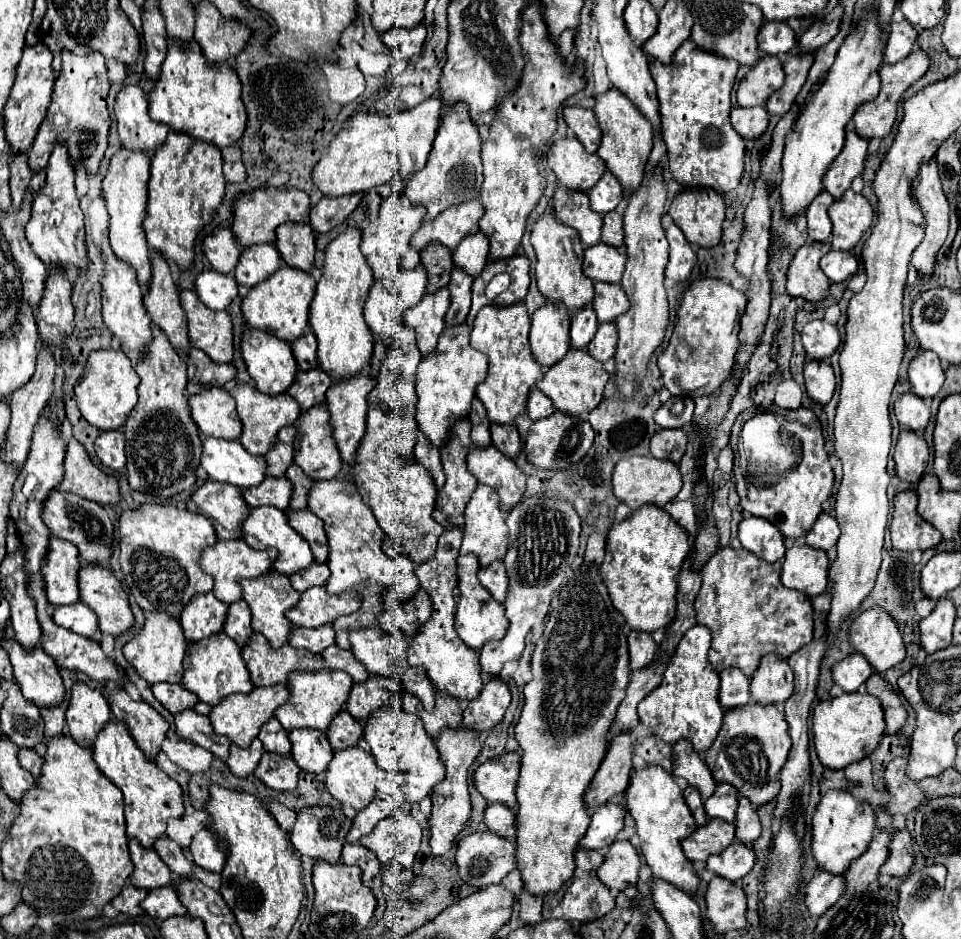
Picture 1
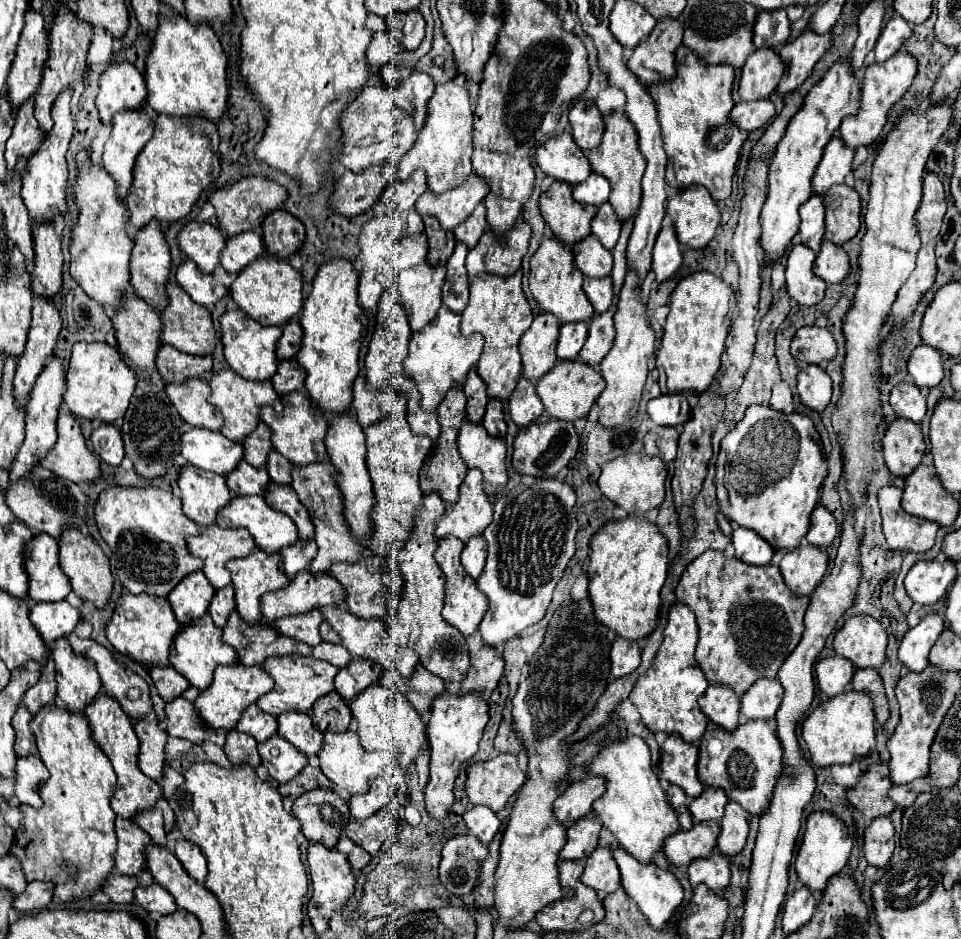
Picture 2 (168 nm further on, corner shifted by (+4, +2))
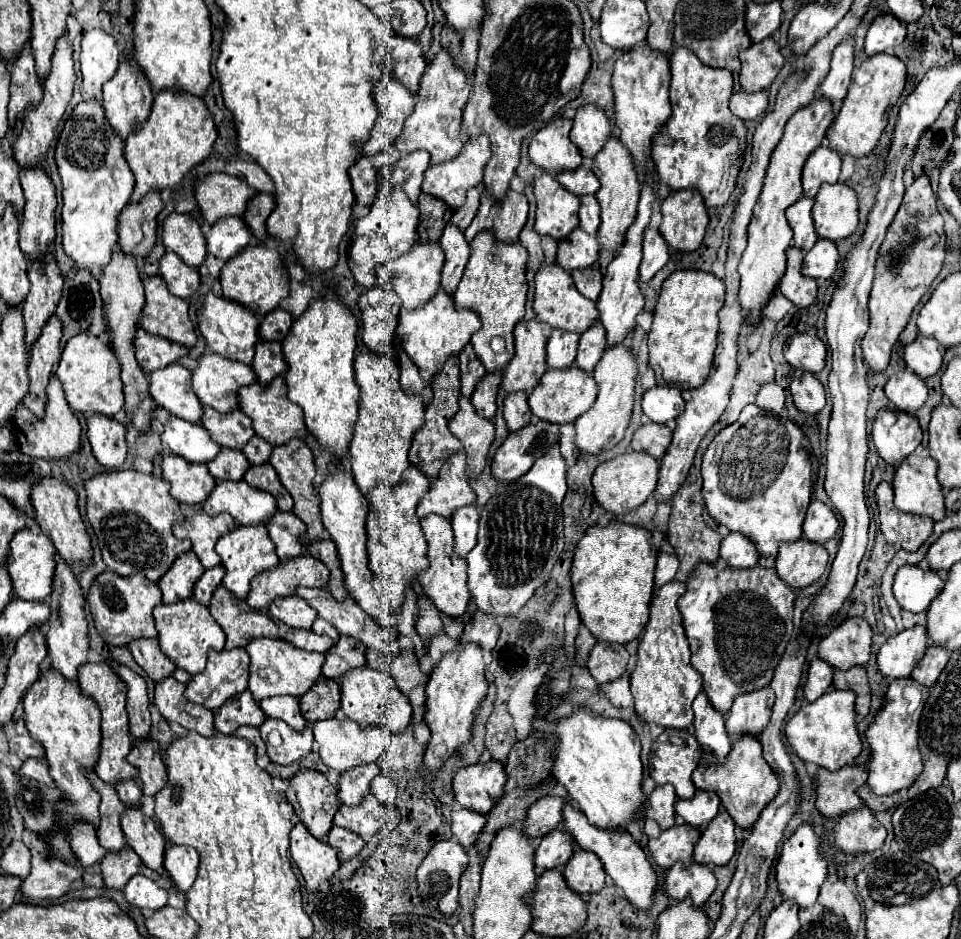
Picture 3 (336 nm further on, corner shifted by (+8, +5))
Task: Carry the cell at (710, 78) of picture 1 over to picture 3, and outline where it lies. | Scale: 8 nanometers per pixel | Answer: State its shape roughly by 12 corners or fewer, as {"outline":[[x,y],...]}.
{"outline":[[685,47],[651,158],[663,184],[723,206],[743,162],[733,76]]}

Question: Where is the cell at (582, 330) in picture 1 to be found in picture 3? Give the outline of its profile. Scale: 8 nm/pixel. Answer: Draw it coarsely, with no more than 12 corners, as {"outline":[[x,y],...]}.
{"outline":[[553,330],[547,364],[567,368],[575,362],[579,334]]}

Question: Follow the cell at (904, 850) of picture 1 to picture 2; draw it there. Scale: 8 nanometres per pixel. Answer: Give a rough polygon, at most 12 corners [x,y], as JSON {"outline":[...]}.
{"outline":[[877,817],[863,831],[869,865],[885,867],[893,855],[895,829]]}

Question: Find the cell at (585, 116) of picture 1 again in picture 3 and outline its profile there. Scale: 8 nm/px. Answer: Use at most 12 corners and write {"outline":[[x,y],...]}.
{"outline":[[595,104],[573,120],[571,140],[593,158],[609,138],[609,120]]}

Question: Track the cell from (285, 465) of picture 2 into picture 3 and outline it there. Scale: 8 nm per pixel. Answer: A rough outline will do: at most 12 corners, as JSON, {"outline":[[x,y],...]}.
{"outline":[[255,436],[243,448],[255,466],[267,464],[273,446]]}

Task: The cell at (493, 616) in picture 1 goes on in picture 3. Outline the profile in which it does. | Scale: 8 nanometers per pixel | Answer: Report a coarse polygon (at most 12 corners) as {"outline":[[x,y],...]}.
{"outline":[[421,520],[429,570],[423,590],[443,614],[463,618],[467,564],[453,552],[451,522]]}

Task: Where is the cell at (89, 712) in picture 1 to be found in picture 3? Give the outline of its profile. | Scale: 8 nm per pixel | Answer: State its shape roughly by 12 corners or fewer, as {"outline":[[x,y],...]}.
{"outline":[[57,556],[45,634],[51,666],[67,680],[87,664],[81,586]]}

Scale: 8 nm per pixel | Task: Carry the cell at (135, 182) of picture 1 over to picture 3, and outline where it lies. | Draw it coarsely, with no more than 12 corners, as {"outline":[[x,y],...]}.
{"outline":[[121,60],[103,110],[125,142],[149,118],[153,90]]}

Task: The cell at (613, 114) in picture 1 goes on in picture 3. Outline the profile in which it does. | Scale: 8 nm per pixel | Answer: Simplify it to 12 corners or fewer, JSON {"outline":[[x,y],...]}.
{"outline":[[619,138],[591,170],[601,182],[601,248],[615,252],[637,216],[639,174]]}

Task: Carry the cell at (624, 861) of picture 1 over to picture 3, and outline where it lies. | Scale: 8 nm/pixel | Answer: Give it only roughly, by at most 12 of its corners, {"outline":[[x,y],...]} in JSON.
{"outline":[[577,850],[563,876],[571,890],[593,894],[605,888],[597,854]]}

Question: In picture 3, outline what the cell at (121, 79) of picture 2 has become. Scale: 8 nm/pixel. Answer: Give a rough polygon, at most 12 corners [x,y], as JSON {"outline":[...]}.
{"outline":[[91,30],[81,42],[85,98],[101,90],[119,68],[111,34]]}

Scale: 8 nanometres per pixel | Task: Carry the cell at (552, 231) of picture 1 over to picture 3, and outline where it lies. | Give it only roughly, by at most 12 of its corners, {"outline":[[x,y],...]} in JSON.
{"outline":[[557,262],[537,270],[533,310],[583,334],[599,318]]}

